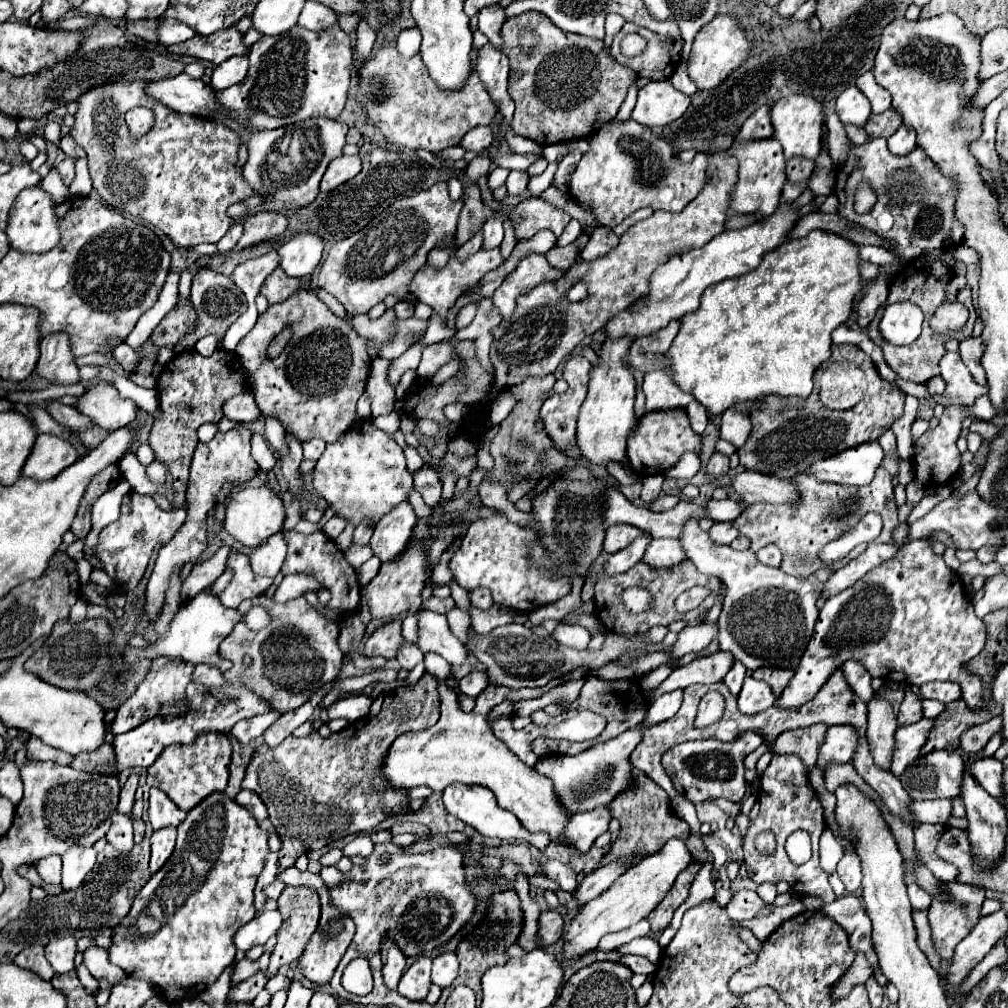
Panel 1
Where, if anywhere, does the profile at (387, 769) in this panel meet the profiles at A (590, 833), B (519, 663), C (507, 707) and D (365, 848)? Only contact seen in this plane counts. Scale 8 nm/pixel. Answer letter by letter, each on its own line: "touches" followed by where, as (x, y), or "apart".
A: touches (565, 831)
B: touches (524, 687)
C: touches (498, 704)
D: apart

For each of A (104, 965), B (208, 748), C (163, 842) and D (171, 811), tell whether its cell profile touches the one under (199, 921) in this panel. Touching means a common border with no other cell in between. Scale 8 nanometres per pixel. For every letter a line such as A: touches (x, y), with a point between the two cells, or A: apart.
A: touches (114, 964)
B: touches (205, 797)
C: touches (170, 854)
D: touches (183, 819)

